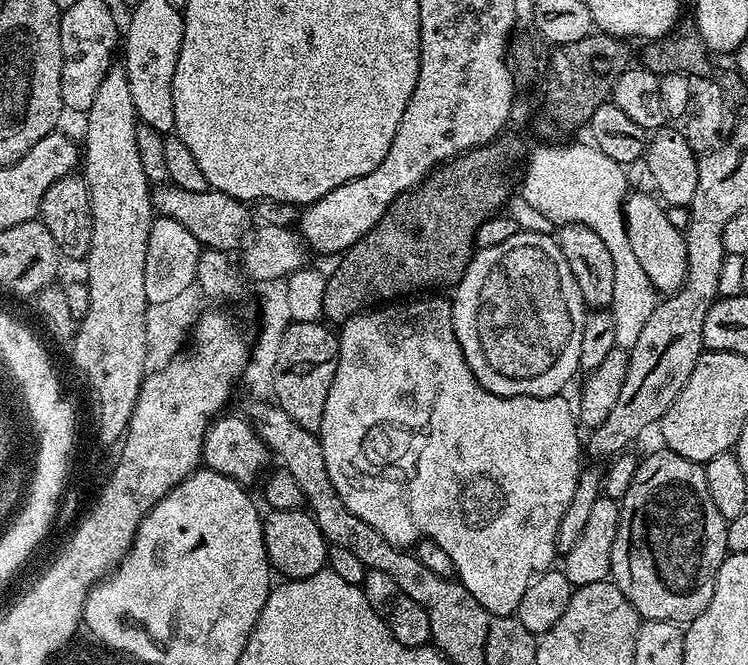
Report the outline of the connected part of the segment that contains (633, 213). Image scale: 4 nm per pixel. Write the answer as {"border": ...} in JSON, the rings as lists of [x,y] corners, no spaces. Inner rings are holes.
{"border":[[[633,191],[624,202],[624,229],[634,249],[634,258],[638,258],[642,270],[646,270],[646,278],[650,278],[657,293],[677,292],[688,273],[686,242],[684,232],[670,224],[665,205],[655,195]]]}

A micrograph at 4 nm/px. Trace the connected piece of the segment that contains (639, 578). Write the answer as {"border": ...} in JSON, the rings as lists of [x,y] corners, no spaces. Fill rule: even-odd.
{"border":[[[667,450],[659,451],[650,453],[637,463],[633,480],[619,501],[618,538],[614,538],[610,576],[641,618],[691,622],[706,610],[714,594],[718,570],[725,556],[729,555],[726,521],[710,499],[710,490],[706,490],[704,465]]]}

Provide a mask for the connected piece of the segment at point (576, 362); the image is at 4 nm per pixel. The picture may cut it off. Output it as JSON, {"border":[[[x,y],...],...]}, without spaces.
{"border":[[[518,230],[506,242],[498,242],[498,246],[481,248],[468,263],[468,269],[464,272],[464,277],[459,284],[455,285],[454,293],[456,297],[451,297],[452,305],[452,325],[454,334],[458,338],[458,346],[462,346],[462,354],[478,382],[490,394],[499,396],[555,396],[563,393],[564,387],[572,380],[575,372],[581,371],[580,351],[582,350],[582,326],[586,315],[586,305],[582,294],[578,290],[578,282],[574,282],[574,274],[570,274],[570,266],[566,266],[566,258],[562,258],[562,250],[555,239],[552,240],[544,232],[524,232]]]}

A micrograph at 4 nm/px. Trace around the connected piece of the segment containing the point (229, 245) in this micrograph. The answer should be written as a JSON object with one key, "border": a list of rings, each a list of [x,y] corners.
{"border":[[[163,184],[153,189],[152,205],[159,215],[182,222],[207,249],[232,252],[245,241],[251,229],[251,209],[243,201],[216,189],[186,191],[173,184]]]}

